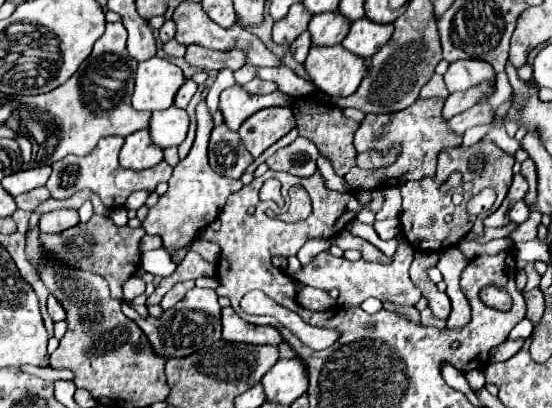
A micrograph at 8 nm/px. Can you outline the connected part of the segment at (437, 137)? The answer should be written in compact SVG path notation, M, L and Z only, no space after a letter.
M418 98L412 106L394 114L368 114L354 136L354 148L358 152L366 152L366 150L388 150L394 144L400 144L402 154L392 166L378 170L362 170L354 166L344 176L348 186L352 190L376 190L380 188L380 184L398 184L408 180L420 180L424 176L434 176L436 154L442 148L454 148L462 144L462 136L452 134L452 130L448 130L448 122L442 118L442 106L444 98L430 98L430 100Z

